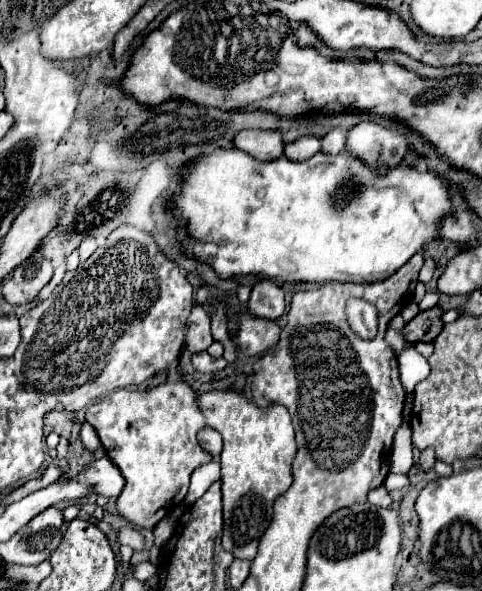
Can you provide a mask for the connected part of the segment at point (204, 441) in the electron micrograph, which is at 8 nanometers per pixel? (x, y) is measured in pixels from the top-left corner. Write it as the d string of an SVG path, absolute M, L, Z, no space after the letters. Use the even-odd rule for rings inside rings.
M211 426L201 428L201 430L199 430L199 434L197 434L197 438L199 438L199 444L201 444L207 452L211 452L211 454L219 454L219 452L221 452L221 448L223 448L221 434L219 434L217 430L213 430Z

